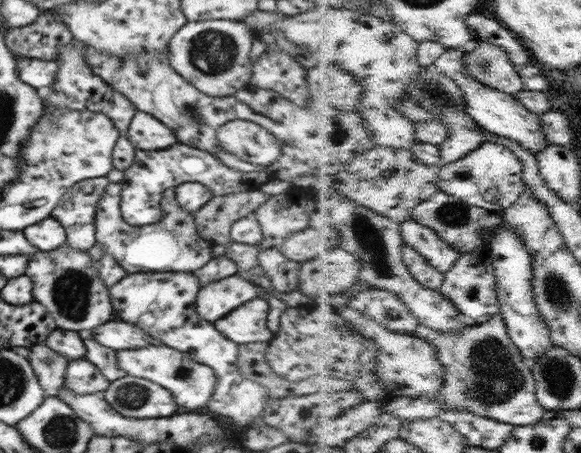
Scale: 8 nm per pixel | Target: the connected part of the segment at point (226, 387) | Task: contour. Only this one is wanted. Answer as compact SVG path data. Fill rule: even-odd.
M192 272L138 273L128 275L109 289L110 301L120 319L134 323L146 331L153 339L158 339L162 345L172 347L188 358L210 367L218 377L218 384L206 409L216 413L234 429L252 427L258 415L265 411L265 406L276 403L276 397L258 383L243 377L239 371L239 345L226 339L215 329L212 322L205 321L196 312L196 296L198 283Z

